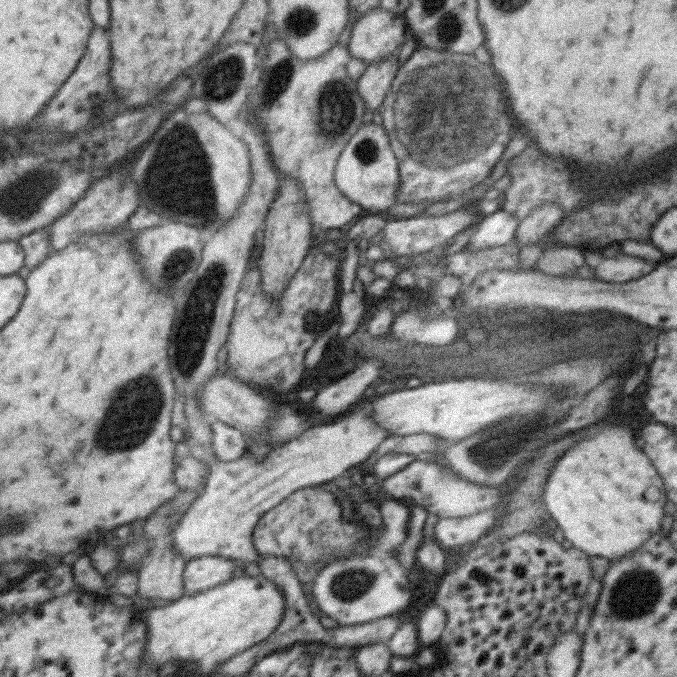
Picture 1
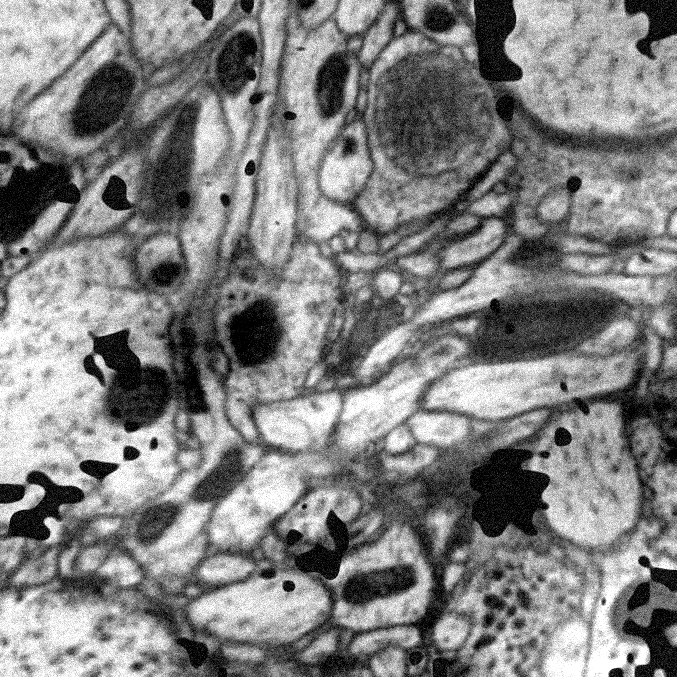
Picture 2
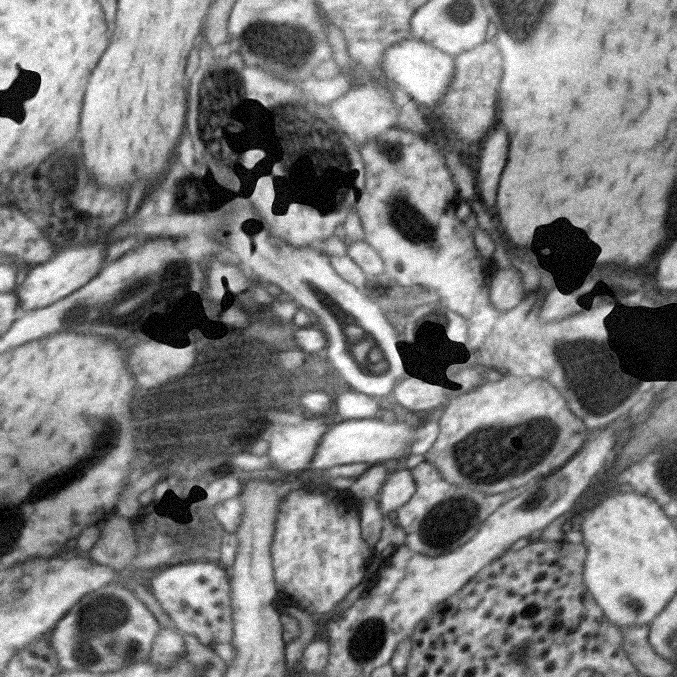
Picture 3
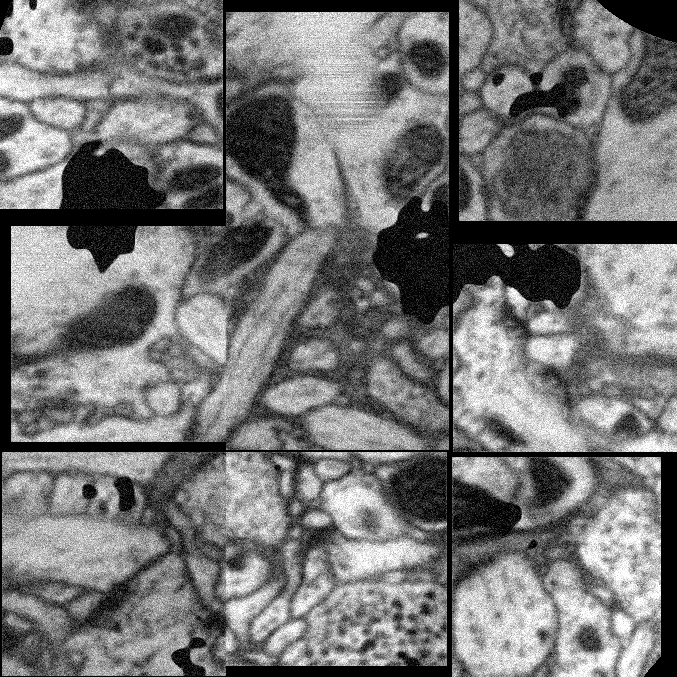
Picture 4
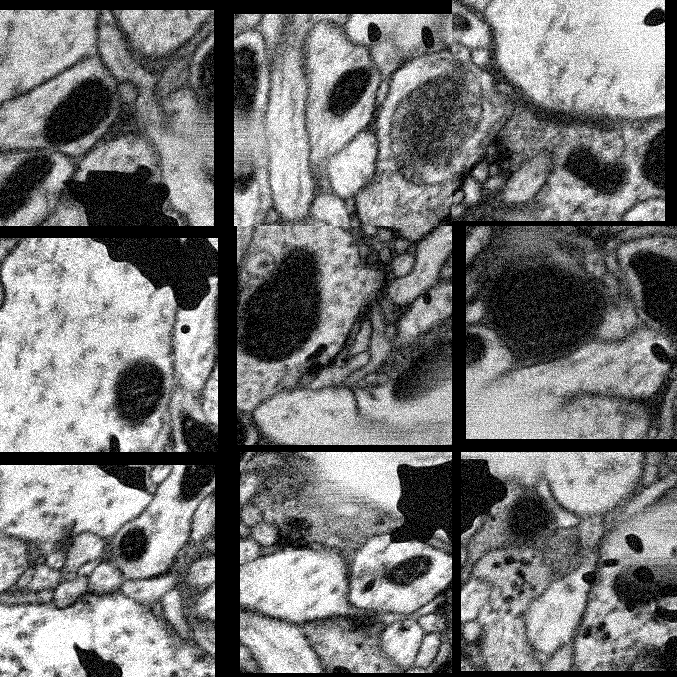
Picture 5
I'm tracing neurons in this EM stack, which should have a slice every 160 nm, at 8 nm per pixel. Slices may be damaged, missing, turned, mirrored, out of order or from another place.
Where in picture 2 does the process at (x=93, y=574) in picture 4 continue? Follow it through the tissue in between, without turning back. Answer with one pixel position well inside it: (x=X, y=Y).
(x=275, y=608)

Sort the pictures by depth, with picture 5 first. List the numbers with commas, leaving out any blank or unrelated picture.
5, 2, 1, 4, 3

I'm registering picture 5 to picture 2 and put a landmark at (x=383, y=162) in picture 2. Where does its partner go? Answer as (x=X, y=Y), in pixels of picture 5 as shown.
(x=395, y=171)

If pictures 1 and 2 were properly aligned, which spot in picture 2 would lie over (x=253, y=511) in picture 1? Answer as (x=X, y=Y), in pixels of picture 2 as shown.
(x=276, y=512)

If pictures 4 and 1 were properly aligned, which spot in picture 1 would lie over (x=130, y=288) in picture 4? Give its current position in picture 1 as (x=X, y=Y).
(x=123, y=394)

